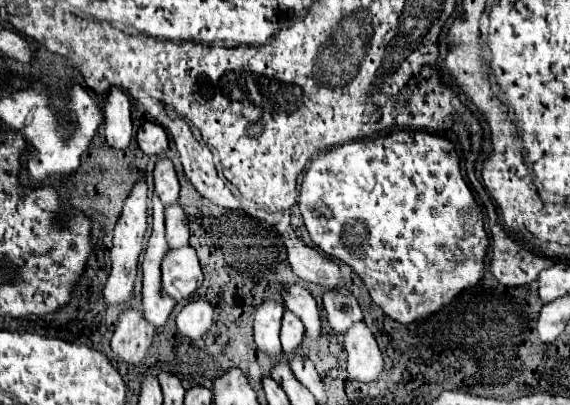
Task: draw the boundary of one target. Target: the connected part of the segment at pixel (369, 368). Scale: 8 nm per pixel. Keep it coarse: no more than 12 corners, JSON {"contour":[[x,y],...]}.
{"contour":[[364,321],[346,331],[348,375],[378,379],[382,353]]}

